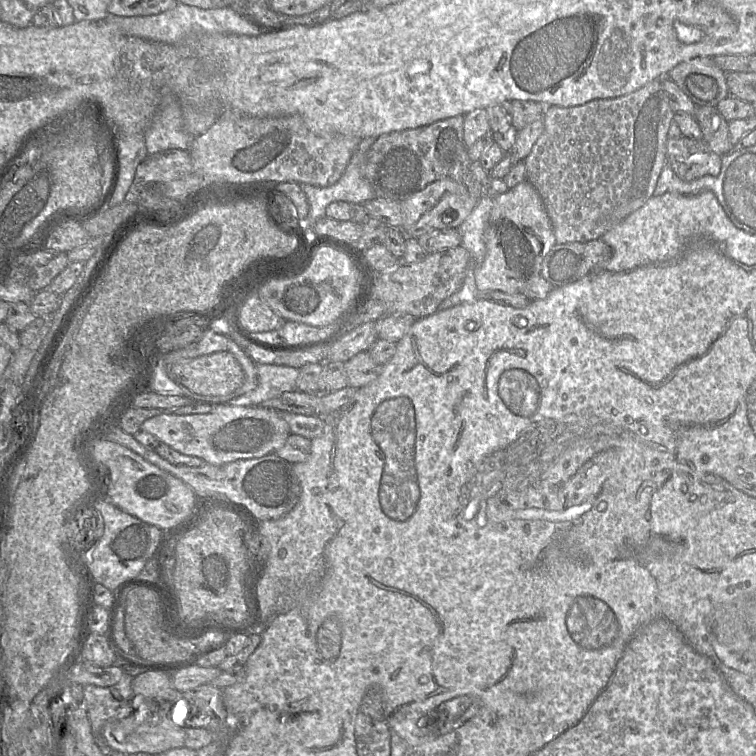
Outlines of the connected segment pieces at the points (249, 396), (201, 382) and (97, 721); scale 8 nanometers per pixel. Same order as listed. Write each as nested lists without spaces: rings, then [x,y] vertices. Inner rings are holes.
[[[256,363],[254,367],[257,367],[257,387],[244,395],[231,399],[227,402],[227,405],[259,406],[262,402],[283,393],[298,391],[296,389],[296,380],[299,376],[299,369],[260,363]]]
[[[227,351],[215,352],[192,359],[183,359],[166,365],[166,374],[173,383],[180,383],[202,396],[224,396],[233,393],[245,383],[245,373],[235,356]]]
[[[124,674],[118,683],[110,687],[84,686],[85,709],[92,733],[97,738],[106,722],[120,720],[132,714],[132,680],[132,676]]]

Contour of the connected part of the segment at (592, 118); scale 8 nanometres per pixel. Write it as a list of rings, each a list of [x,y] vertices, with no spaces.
[[[654,80],[639,90],[627,95],[610,99],[597,99],[574,107],[546,106],[544,112],[544,132],[536,141],[529,156],[525,159],[526,180],[530,182],[541,196],[552,223],[557,244],[569,242],[587,242],[601,238],[607,231],[620,224],[630,214],[640,209],[652,196],[659,176],[668,164],[668,131],[675,112],[672,110],[662,80]]]

